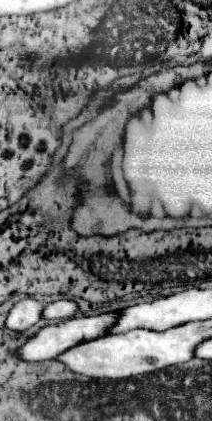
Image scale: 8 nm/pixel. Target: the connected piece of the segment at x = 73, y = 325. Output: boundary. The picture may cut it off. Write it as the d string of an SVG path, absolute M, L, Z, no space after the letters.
M102 313L94 317L76 315L66 321L50 323L42 327L34 337L30 337L20 349L16 349L16 357L22 361L46 361L62 353L64 349L78 345L80 341L90 341L92 337L106 335L104 325L112 321L112 313Z

